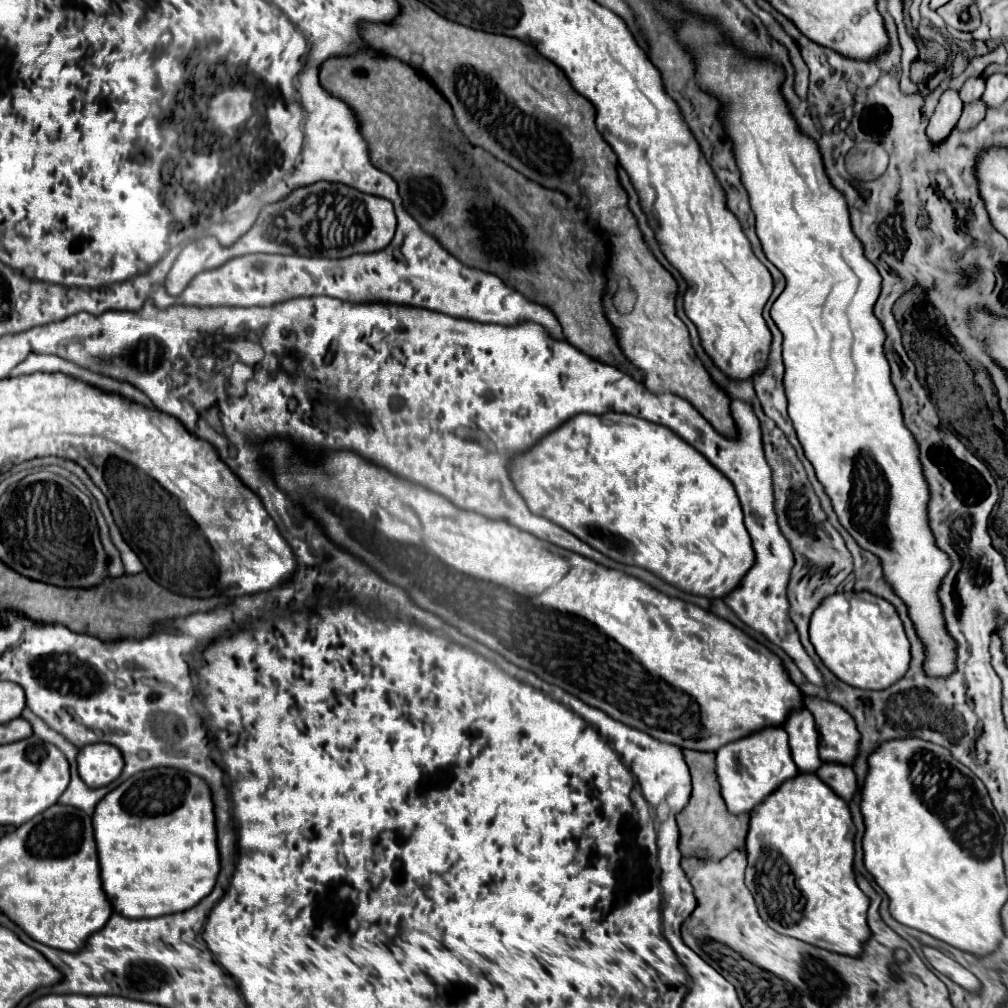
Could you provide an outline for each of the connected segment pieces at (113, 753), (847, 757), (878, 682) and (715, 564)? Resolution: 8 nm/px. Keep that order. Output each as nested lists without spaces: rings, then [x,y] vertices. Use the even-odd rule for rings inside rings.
[[[106,742],[88,744],[78,752],[78,772],[80,778],[90,788],[100,788],[110,784],[120,776],[124,768],[122,752]]]
[[[804,696],[806,708],[812,712],[818,730],[818,748],[824,762],[852,764],[856,756],[856,740],[860,736],[852,716],[838,704],[816,696]]]
[[[836,592],[824,598],[810,618],[810,642],[822,662],[846,684],[884,690],[896,684],[910,664],[910,642],[896,608],[870,592]]]
[[[616,412],[600,414],[600,416],[578,414],[578,416],[572,416],[570,420],[566,420],[564,424],[560,424],[556,430],[548,432],[544,438],[540,438],[540,444],[534,444],[528,452],[516,454],[510,462],[510,478],[512,478],[516,492],[528,504],[530,512],[548,518],[550,522],[568,530],[576,538],[584,540],[588,546],[606,554],[608,558],[622,562],[622,564],[636,564],[640,568],[646,568],[652,574],[666,580],[668,584],[672,584],[688,594],[698,594],[698,596],[706,596],[706,598],[722,598],[728,594],[728,590],[732,590],[740,584],[742,576],[754,564],[752,542],[750,542],[750,536],[742,522],[742,508],[740,508],[734,484],[716,466],[712,466],[708,458],[704,458],[700,452],[696,452],[696,448],[692,448],[688,442],[680,440],[680,436],[676,436],[666,426],[658,426],[648,420],[634,418],[630,414],[616,414]]]

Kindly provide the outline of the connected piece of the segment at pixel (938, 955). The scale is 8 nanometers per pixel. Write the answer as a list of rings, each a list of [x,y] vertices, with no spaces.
[[[922,946],[922,952],[924,952],[924,958],[928,960],[928,964],[934,970],[938,970],[940,974],[948,976],[952,982],[960,984],[966,990],[980,990],[980,982],[976,982],[976,976],[972,976],[972,972],[962,968],[958,962],[954,962],[952,958],[942,954],[940,950],[936,950],[932,946]]]

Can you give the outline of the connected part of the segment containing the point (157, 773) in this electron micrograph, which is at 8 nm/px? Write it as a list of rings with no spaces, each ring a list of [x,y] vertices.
[[[152,768],[134,774],[98,802],[92,824],[96,832],[102,886],[114,912],[126,918],[158,918],[190,910],[214,890],[220,872],[216,816],[212,790],[200,776],[190,772],[182,774],[174,768]]]

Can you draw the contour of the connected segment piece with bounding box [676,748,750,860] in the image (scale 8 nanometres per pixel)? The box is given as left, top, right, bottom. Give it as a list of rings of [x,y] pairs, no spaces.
[[[686,748],[682,752],[690,768],[690,776],[692,776],[692,794],[684,810],[676,816],[678,830],[680,830],[680,852],[682,856],[722,860],[732,850],[744,846],[750,816],[730,814],[728,808],[724,808],[720,786],[716,784],[716,776],[714,776],[714,752],[696,752],[696,750],[686,750]]]

